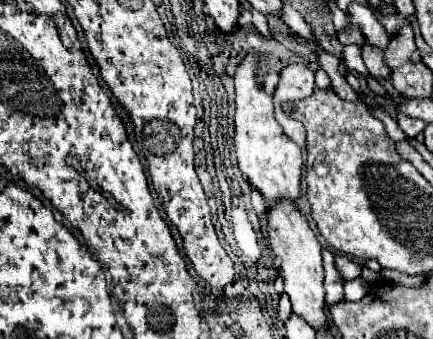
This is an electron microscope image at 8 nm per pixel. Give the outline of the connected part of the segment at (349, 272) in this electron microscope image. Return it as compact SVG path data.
M341 254L335 256L335 266L337 266L337 270L341 270L341 276L345 280L355 280L361 274L361 264L357 264L357 262L349 260L347 256L341 256Z

